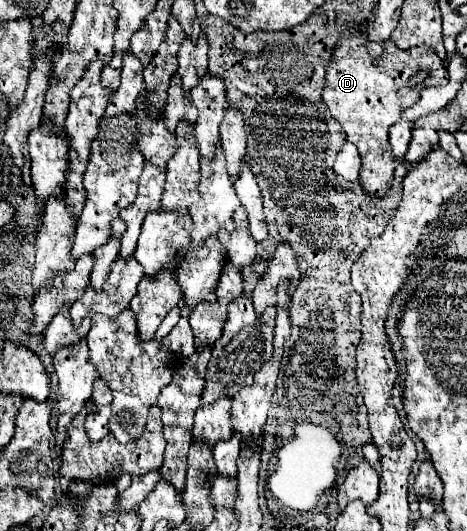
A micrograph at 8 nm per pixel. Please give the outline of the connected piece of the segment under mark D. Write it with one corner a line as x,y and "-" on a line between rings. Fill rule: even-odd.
364,29
350,33
346,39
340,39
338,47
336,47
336,55
334,61
328,65
328,73
326,73
326,87
322,93
322,99
326,103
326,107
330,109
330,113
340,121
340,125
346,131
346,137
350,143
354,143
360,151
362,157
362,165
360,165
360,185
364,189
364,193
372,199
382,199
390,187
392,187
392,179
394,179
394,155
388,143
388,129
400,121
402,111
412,107
418,99
420,99
420,91
424,87
438,87
438,85
446,85
448,83
448,71
444,69
444,63
440,61
440,57
434,51
424,51
422,47
410,47
406,51
400,51
392,41
386,43
378,43
366,39
-
418,71
428,71
432,73
432,83
420,83
410,87
408,81
412,75
416,75

